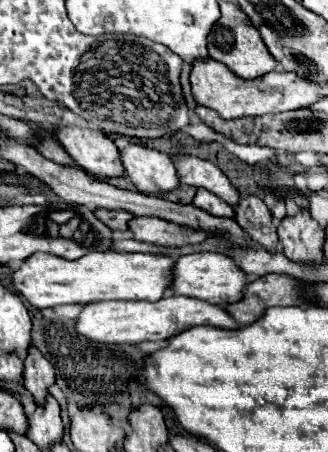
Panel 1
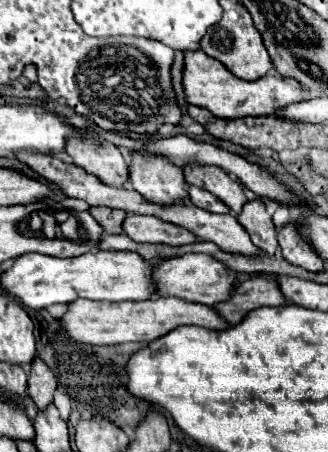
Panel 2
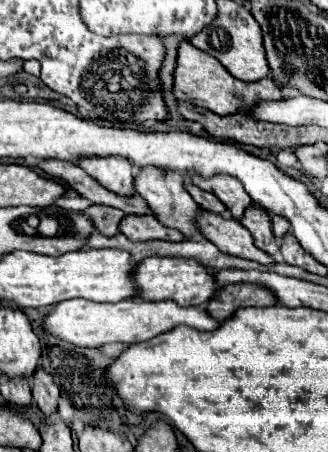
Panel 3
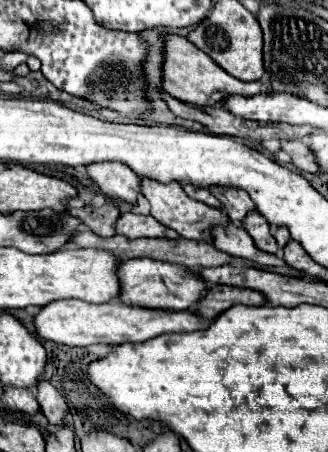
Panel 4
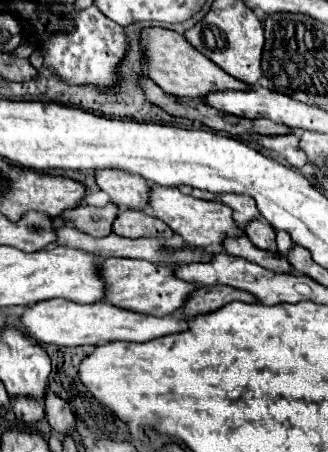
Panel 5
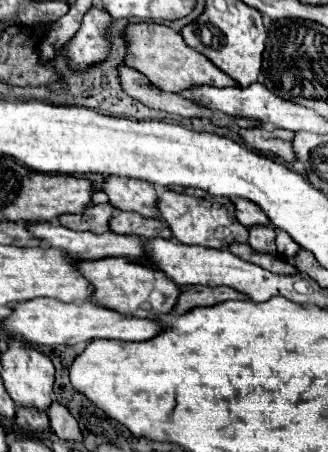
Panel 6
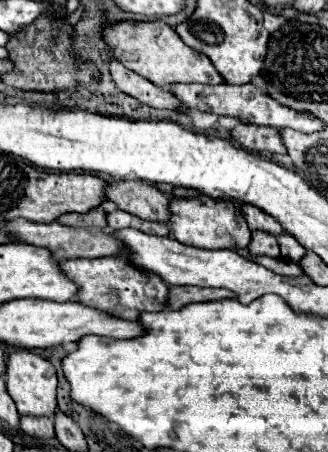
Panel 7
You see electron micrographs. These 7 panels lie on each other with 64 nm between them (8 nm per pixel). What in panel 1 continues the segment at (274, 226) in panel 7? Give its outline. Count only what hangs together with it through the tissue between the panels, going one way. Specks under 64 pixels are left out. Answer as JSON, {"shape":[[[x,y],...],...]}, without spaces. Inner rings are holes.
{"shape":[[[178,156],[176,168],[180,172],[180,182],[188,186],[202,186],[222,200],[226,200],[232,208],[240,202],[240,192],[230,184],[228,176],[212,162],[196,158],[196,156]]]}

